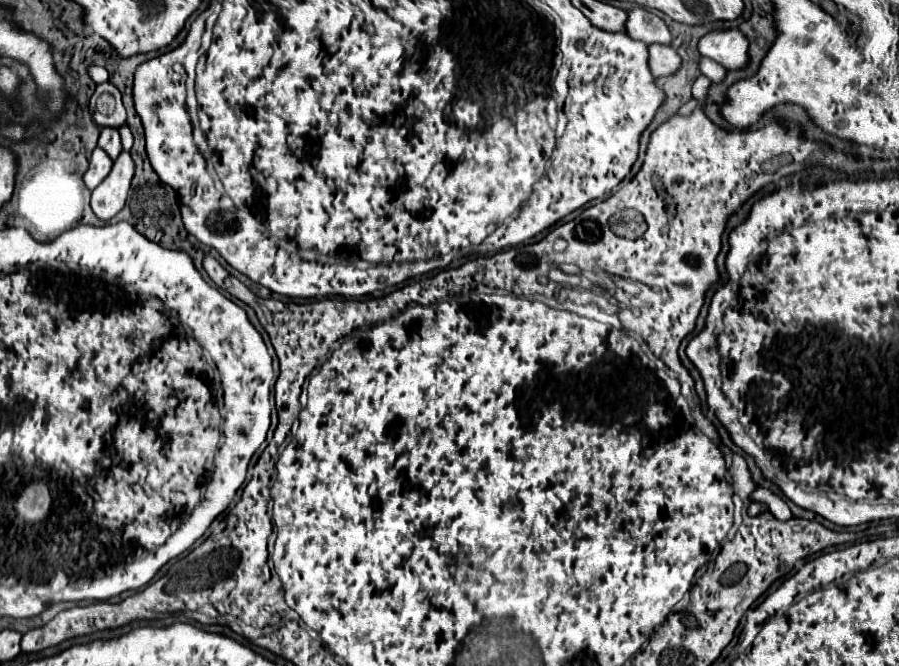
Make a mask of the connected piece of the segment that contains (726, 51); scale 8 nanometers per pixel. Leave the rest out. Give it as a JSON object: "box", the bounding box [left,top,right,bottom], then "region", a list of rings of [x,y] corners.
{"box":[699,29,749,71],"region":[[[739,29],[707,33],[699,49],[701,55],[721,63],[727,71],[745,69],[749,63],[749,41]]]}

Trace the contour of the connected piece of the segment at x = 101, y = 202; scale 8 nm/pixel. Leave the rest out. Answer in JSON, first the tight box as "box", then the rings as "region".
{"box":[91,151,135,221],"region":[[[123,151],[121,157],[113,163],[109,177],[91,195],[91,209],[99,219],[109,221],[125,207],[133,173],[135,173],[133,159],[129,153]]]}

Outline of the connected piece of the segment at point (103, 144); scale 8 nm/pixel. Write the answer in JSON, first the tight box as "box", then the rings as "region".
{"box":[99,129,121,161],"region":[[[101,129],[99,147],[115,161],[119,157],[119,153],[121,153],[121,137],[119,137],[119,131],[115,131],[115,129]]]}

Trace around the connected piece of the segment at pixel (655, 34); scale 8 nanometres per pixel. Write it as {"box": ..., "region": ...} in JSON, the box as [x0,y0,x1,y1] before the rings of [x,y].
{"box":[627,7,671,45],"region":[[[635,7],[633,11],[629,11],[627,35],[631,39],[645,41],[647,45],[651,45],[651,43],[671,45],[671,33],[669,33],[665,21],[643,7]]]}

